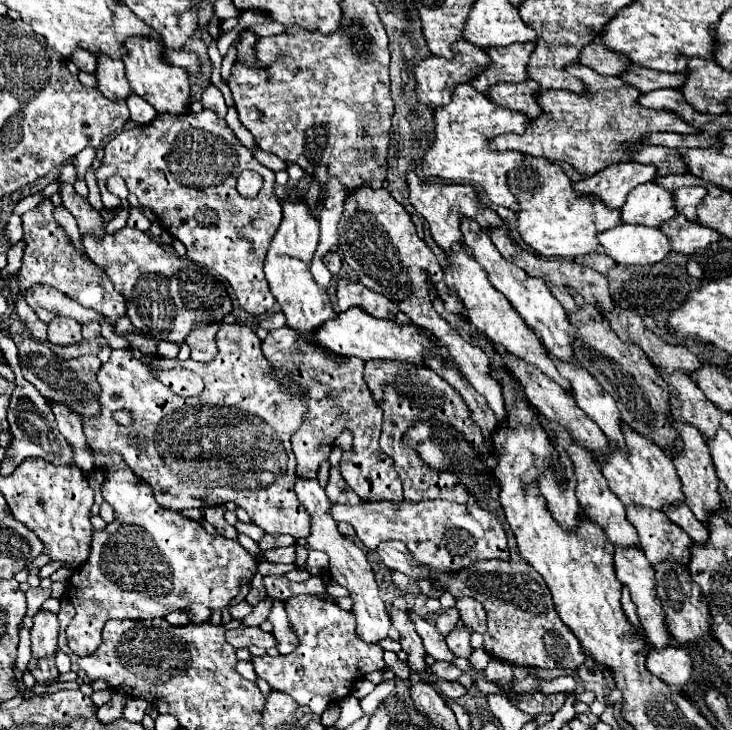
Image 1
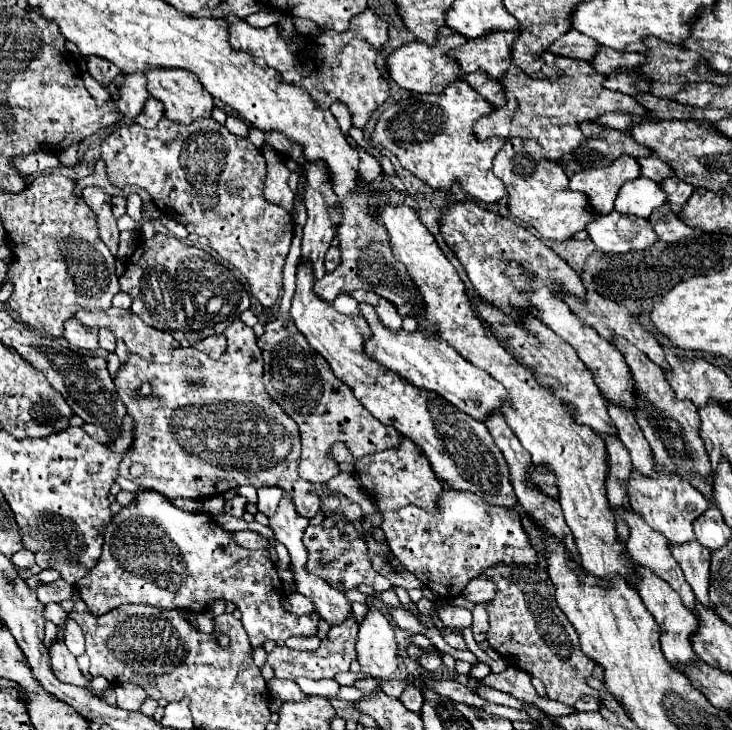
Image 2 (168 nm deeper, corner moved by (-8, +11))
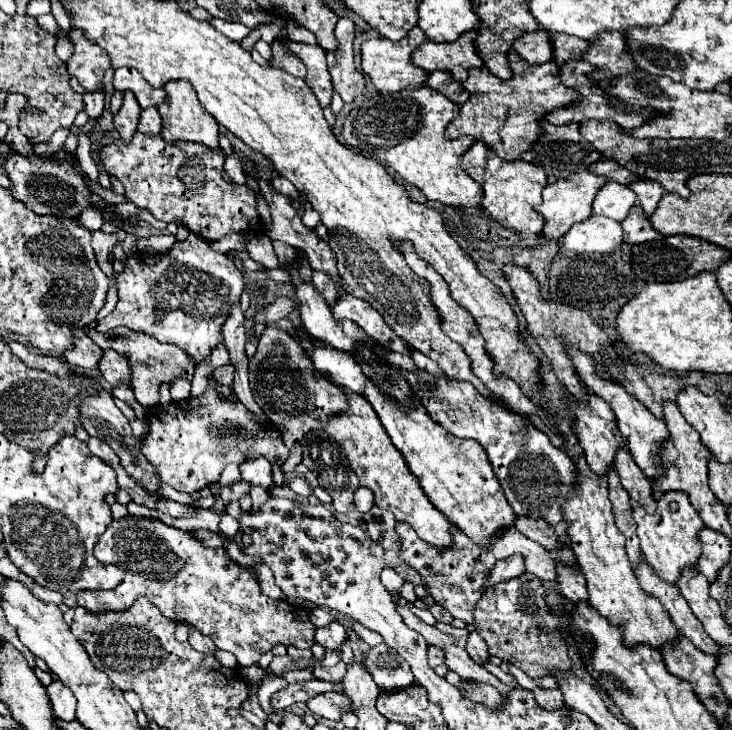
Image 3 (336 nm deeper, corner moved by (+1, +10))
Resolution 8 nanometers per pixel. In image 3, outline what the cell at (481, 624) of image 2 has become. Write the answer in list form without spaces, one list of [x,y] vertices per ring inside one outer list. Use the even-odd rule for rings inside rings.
[[[471,631],[471,633],[469,633],[465,649],[467,649],[469,657],[471,657],[473,661],[477,661],[477,663],[487,661],[487,657],[489,657],[489,653],[487,653],[487,645],[485,645],[485,641],[479,637],[477,631]]]

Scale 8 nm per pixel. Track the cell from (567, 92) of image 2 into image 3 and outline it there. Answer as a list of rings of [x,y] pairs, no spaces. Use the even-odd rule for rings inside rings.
[[[511,51],[509,65],[513,69],[513,79],[509,79],[509,81],[495,77],[487,67],[469,71],[469,79],[463,83],[463,87],[471,93],[471,99],[467,103],[463,103],[463,107],[459,109],[459,123],[461,123],[461,131],[465,135],[485,141],[499,157],[521,159],[521,153],[531,151],[531,145],[535,145],[535,141],[539,141],[539,137],[543,137],[541,121],[545,119],[545,115],[551,113],[553,109],[567,107],[571,101],[579,101],[581,95],[575,93],[575,89],[567,89],[567,85],[563,85],[563,81],[559,81],[559,65],[555,61],[543,63],[543,65],[527,65],[523,59],[519,59],[519,53]]]

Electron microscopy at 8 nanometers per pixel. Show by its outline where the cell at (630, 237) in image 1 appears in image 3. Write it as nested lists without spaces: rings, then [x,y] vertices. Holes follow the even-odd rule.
[[[591,215],[587,221],[575,223],[563,237],[563,247],[577,253],[613,253],[623,243],[621,223],[599,215]]]

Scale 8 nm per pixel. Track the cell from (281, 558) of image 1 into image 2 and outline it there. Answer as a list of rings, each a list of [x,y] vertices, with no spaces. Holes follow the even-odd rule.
[[[242,530],[242,532],[232,532],[232,540],[248,550],[258,550],[258,548],[268,548],[268,540],[262,538],[260,534],[252,530]]]

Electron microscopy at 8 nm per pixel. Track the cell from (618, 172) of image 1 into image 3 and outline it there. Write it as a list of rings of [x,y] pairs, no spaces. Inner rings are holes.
[[[583,171],[583,173],[575,173],[567,179],[557,179],[555,183],[547,185],[543,189],[543,203],[537,207],[537,211],[545,217],[545,227],[543,227],[543,235],[547,239],[561,239],[569,227],[573,223],[585,221],[589,219],[591,213],[591,205],[595,199],[595,193],[599,193],[599,189],[603,187],[603,183],[607,183],[609,179],[603,175],[595,175],[591,171]]]

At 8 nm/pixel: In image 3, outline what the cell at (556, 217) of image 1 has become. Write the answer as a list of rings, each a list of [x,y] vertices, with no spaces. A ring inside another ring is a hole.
[[[475,141],[473,147],[463,157],[463,169],[471,173],[471,177],[483,185],[483,209],[491,213],[491,217],[513,231],[519,233],[541,233],[543,231],[543,215],[537,213],[537,205],[541,201],[541,191],[547,185],[547,175],[533,163],[527,161],[503,161],[497,153],[491,153],[483,141]]]

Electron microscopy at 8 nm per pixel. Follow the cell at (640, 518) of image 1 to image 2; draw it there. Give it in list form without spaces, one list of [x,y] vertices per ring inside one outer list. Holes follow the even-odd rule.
[[[698,542],[680,544],[680,548],[672,548],[672,556],[680,564],[686,582],[692,586],[696,602],[704,608],[714,610],[714,604],[708,600],[708,582],[710,582],[710,552],[708,548],[700,548]]]

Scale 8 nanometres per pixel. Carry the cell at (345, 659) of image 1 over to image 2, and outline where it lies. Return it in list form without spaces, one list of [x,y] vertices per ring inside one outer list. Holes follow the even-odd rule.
[[[350,616],[344,624],[340,624],[338,628],[330,628],[328,636],[322,640],[320,648],[316,652],[298,652],[298,650],[290,650],[286,646],[276,646],[270,654],[268,654],[268,664],[274,668],[276,678],[286,678],[286,680],[296,680],[300,676],[312,678],[312,680],[320,680],[320,678],[334,678],[334,674],[338,672],[348,672],[350,662],[356,660],[356,624],[354,618]]]

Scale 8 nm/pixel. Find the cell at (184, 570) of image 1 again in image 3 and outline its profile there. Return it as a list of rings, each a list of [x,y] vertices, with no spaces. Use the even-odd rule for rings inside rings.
[[[123,519],[123,521],[113,521],[107,529],[105,529],[105,533],[99,537],[99,541],[97,541],[97,545],[95,545],[95,557],[99,557],[99,561],[103,561],[103,563],[111,563],[111,565],[119,565],[119,569],[123,569],[123,573],[125,573],[125,579],[113,589],[113,591],[79,591],[77,593],[77,605],[79,607],[83,607],[83,609],[87,609],[87,611],[91,611],[91,613],[103,613],[103,611],[125,611],[125,609],[129,609],[131,605],[133,605],[133,601],[135,599],[139,599],[139,597],[147,597],[149,601],[153,601],[153,605],[155,607],[159,607],[159,611],[167,617],[167,619],[173,619],[173,621],[177,621],[177,623],[189,623],[189,625],[193,625],[195,629],[199,629],[203,635],[207,635],[213,643],[215,643],[215,647],[217,649],[223,649],[223,651],[229,651],[229,653],[233,653],[235,657],[237,657],[237,661],[239,661],[239,665],[241,667],[247,667],[247,665],[253,665],[253,663],[257,663],[259,661],[259,657],[265,653],[265,651],[271,651],[271,647],[273,645],[277,645],[277,643],[283,643],[283,645],[295,645],[295,647],[303,647],[303,649],[309,649],[311,645],[313,645],[313,633],[315,633],[315,625],[311,623],[311,619],[309,619],[309,613],[305,611],[305,609],[301,609],[301,607],[295,607],[295,605],[289,605],[287,601],[283,601],[283,599],[271,599],[271,597],[267,597],[267,595],[263,595],[261,593],[261,587],[259,587],[259,579],[257,579],[257,573],[253,573],[251,569],[247,569],[247,567],[241,567],[241,565],[237,565],[231,557],[229,557],[229,553],[227,553],[227,549],[211,549],[211,547],[205,547],[195,535],[193,535],[193,531],[183,531],[183,529],[177,529],[177,527],[169,527],[169,525],[165,525],[163,521],[159,521],[159,519],[141,519],[141,521],[133,521],[133,519]]]

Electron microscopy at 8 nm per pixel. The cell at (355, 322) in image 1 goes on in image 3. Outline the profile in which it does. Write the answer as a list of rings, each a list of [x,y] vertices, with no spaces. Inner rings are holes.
[[[403,369],[401,373],[419,395],[429,399],[425,409],[433,413],[435,421],[457,437],[475,439],[483,445],[505,497],[517,515],[529,515],[533,519],[543,517],[549,525],[557,525],[563,519],[559,507],[575,481],[573,461],[563,449],[555,449],[555,445],[551,447],[549,437],[543,431],[535,429],[529,421],[511,413],[501,403],[481,395],[471,383],[437,375],[431,375],[435,383],[427,383],[415,371]]]

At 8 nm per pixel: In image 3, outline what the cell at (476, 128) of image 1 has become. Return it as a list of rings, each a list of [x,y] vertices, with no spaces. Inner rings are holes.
[[[425,85],[399,93],[367,91],[357,99],[355,107],[343,123],[345,145],[395,169],[403,181],[421,189],[429,201],[453,207],[477,207],[483,201],[483,189],[461,167],[461,157],[467,147],[451,143],[445,137],[445,129],[459,115],[461,105]]]

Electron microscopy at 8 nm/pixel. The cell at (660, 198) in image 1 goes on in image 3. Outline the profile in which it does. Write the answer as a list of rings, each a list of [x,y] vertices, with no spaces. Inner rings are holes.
[[[607,181],[593,201],[593,213],[611,217],[615,221],[623,221],[623,217],[627,217],[627,213],[635,203],[637,197],[631,191],[631,187],[615,181]]]

